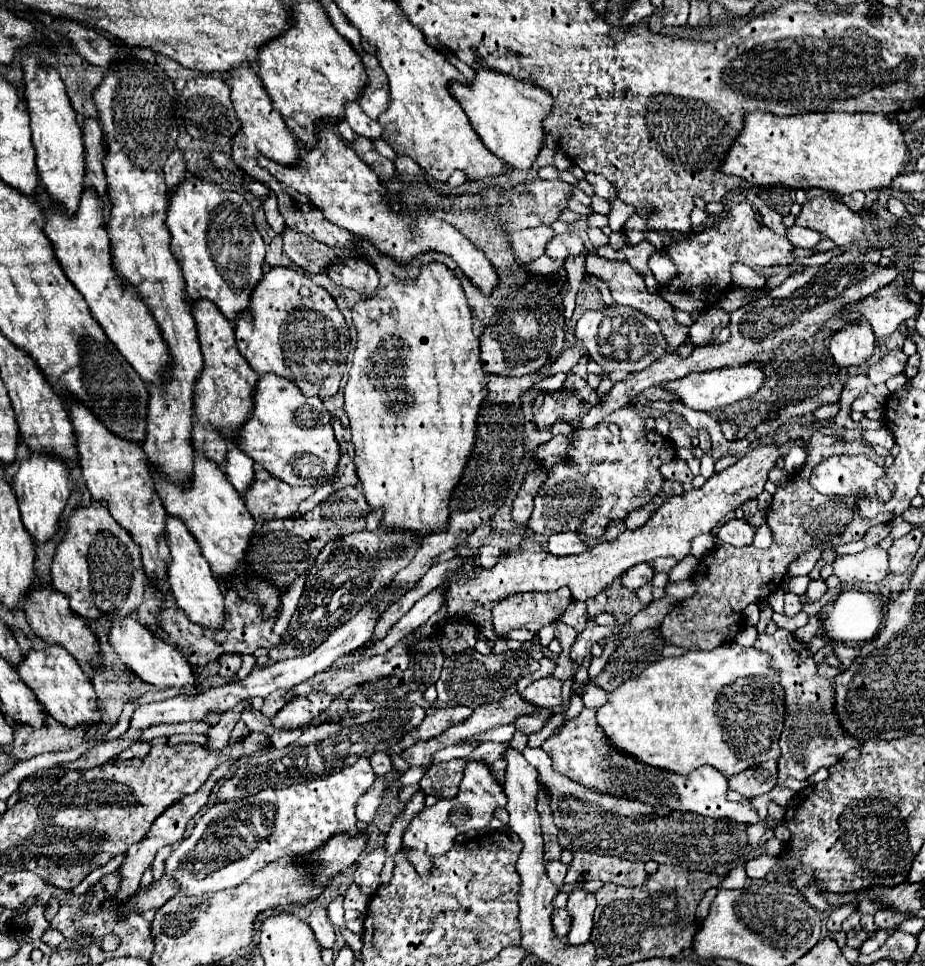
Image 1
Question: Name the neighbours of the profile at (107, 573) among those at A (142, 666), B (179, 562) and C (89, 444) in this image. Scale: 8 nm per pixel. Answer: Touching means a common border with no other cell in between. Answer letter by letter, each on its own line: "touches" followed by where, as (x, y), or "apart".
A: touches (121, 617)
B: apart
C: touches (128, 533)

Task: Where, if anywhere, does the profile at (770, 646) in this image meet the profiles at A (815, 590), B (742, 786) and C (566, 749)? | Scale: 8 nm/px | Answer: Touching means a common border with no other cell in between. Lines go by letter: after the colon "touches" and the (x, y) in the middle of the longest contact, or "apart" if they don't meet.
A: apart
B: touches (773, 787)
C: touches (755, 810)

